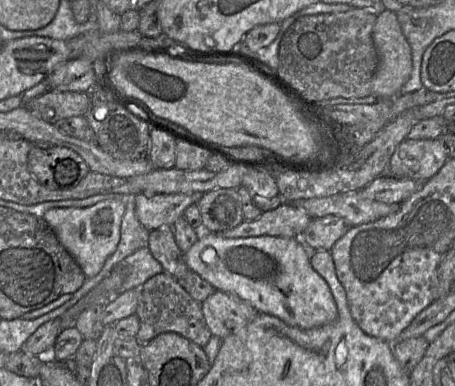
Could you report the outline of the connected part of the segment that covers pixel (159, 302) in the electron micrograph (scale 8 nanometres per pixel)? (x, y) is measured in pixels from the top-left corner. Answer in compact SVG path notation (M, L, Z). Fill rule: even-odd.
M168 273L157 274L141 286L135 314L140 320L140 328L135 338L141 345L162 333L175 332L204 347L212 336L203 315L201 303L194 300L178 280Z

